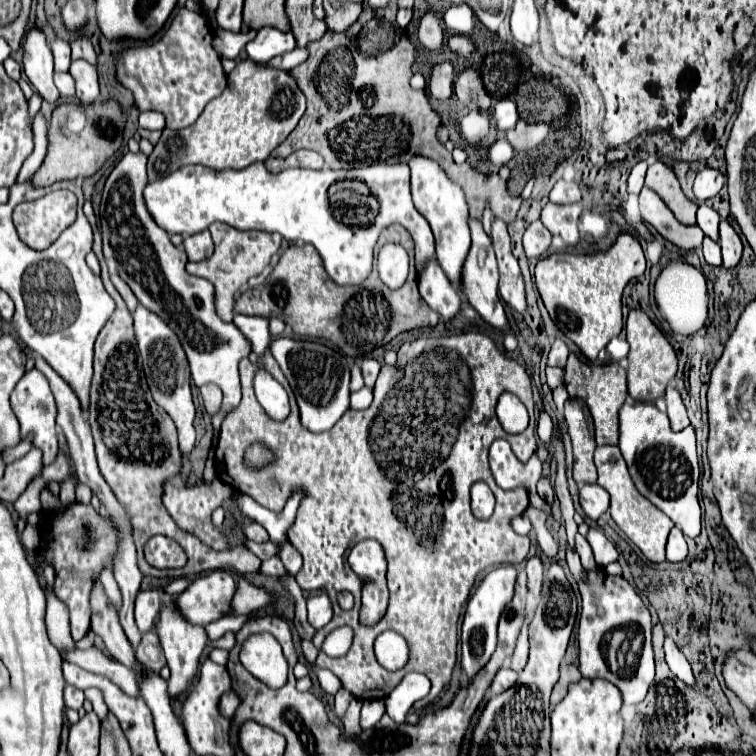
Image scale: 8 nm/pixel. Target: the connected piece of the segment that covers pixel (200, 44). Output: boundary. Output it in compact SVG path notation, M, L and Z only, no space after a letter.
M184 6L158 42L126 48L114 56L116 82L132 92L138 110L158 110L166 116L166 128L186 128L194 124L204 106L226 88L226 74L218 52L212 48L212 38L206 16Z

